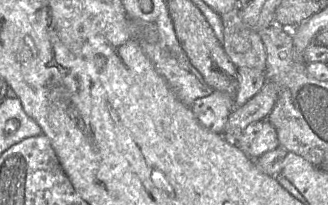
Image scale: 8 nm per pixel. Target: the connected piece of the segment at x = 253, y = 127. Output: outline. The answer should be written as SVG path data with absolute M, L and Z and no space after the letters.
M268 119L254 122L246 127L235 144L251 160L258 159L280 145L276 129Z

